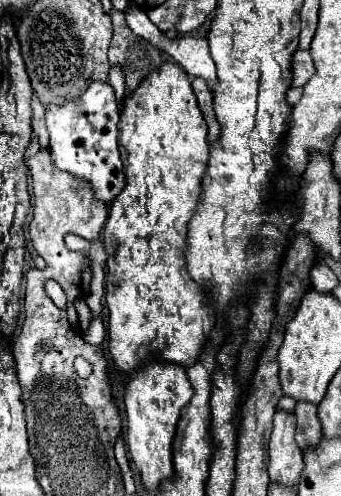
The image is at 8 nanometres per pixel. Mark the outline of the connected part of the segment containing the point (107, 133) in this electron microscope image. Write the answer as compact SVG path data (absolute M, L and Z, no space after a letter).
M91 82L79 98L67 100L59 106L47 106L45 122L51 134L49 148L53 164L65 172L89 180L93 184L95 196L103 202L111 202L125 188L125 172L117 148L119 110L111 84Z

